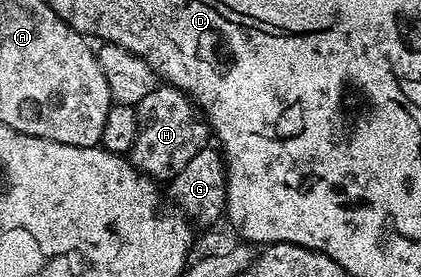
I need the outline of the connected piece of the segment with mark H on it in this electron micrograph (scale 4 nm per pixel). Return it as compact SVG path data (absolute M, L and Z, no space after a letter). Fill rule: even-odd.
M168 83L158 84L151 95L145 96L135 107L139 119L139 135L135 135L131 160L138 173L152 177L158 183L173 180L199 151L210 144L211 130L200 109L183 91Z

